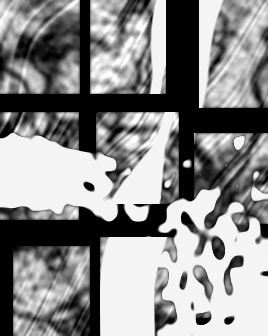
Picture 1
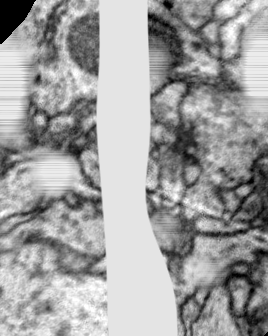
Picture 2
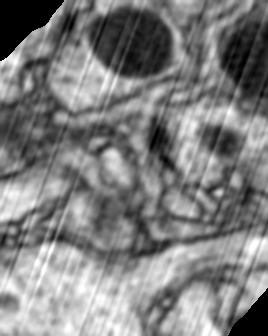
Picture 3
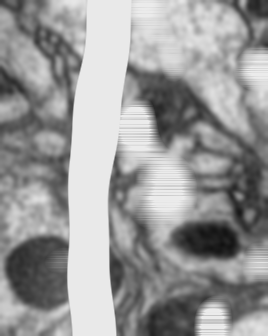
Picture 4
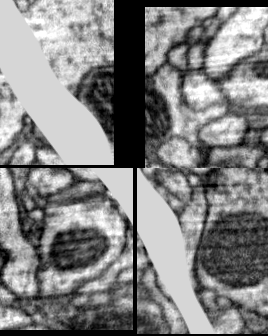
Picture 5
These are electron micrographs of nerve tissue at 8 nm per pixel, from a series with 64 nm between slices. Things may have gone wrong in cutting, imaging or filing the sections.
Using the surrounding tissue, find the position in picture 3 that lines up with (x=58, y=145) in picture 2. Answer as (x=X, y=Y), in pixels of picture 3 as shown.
(x=80, y=143)

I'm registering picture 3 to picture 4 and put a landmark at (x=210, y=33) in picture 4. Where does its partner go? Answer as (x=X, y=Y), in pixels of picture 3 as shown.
(x=112, y=316)

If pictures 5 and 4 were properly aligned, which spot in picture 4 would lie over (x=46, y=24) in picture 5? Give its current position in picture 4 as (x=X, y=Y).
(x=208, y=22)

